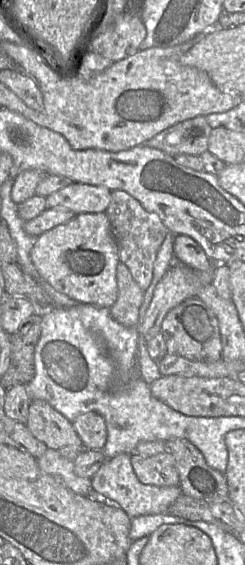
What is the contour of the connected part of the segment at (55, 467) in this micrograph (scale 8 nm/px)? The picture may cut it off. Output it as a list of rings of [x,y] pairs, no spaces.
[[[48,448],[37,458],[37,464],[44,473],[57,477],[73,492],[95,498],[91,479],[78,476],[74,470],[74,461],[63,457],[58,450]]]

